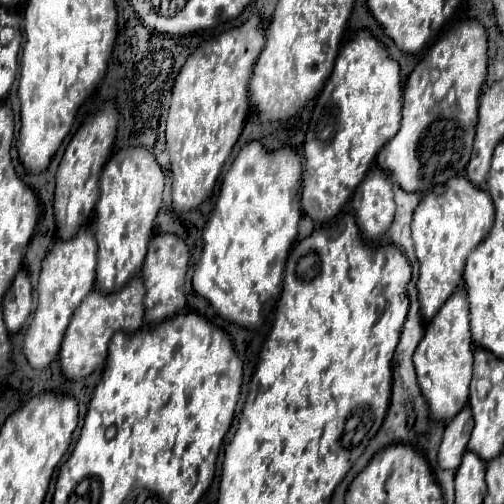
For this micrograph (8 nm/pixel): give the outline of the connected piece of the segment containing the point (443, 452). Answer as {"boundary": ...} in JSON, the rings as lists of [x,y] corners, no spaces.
{"boundary":[[[467,404],[445,426],[445,434],[443,434],[443,440],[439,446],[439,454],[437,454],[439,466],[443,470],[457,470],[461,456],[467,450],[471,430],[473,430],[473,418],[471,418],[471,408]]]}

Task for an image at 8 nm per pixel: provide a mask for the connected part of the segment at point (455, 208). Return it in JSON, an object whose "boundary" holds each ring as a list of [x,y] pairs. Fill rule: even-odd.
{"boundary":[[[465,176],[451,178],[443,186],[423,194],[419,206],[413,212],[411,232],[415,242],[417,260],[421,264],[417,290],[419,290],[419,304],[421,316],[429,322],[431,316],[443,306],[443,302],[451,296],[451,292],[463,284],[463,268],[469,252],[489,234],[493,226],[493,202],[491,196],[473,186],[471,180]]]}

